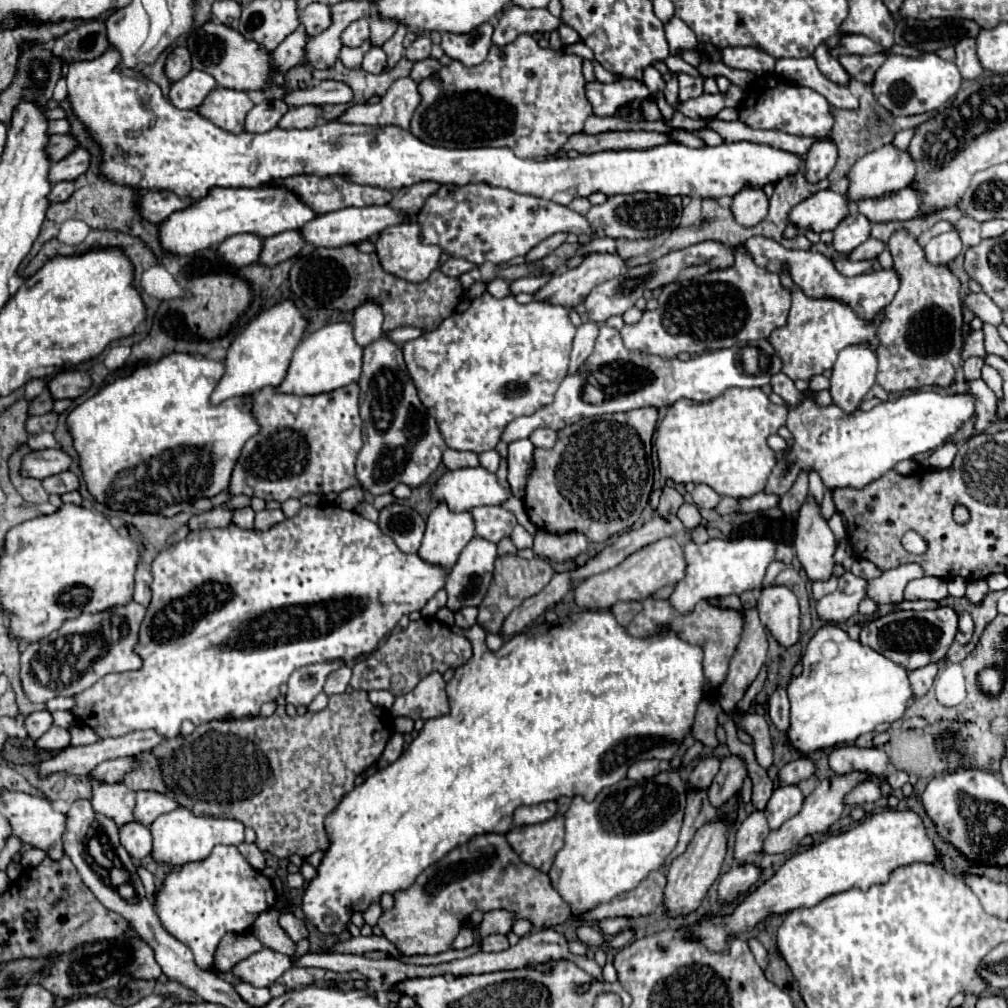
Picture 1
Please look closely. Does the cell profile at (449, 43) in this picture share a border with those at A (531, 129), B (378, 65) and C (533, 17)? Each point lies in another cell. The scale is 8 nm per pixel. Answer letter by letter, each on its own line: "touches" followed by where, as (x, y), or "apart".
A: touches (473, 65)
B: apart
C: touches (493, 33)

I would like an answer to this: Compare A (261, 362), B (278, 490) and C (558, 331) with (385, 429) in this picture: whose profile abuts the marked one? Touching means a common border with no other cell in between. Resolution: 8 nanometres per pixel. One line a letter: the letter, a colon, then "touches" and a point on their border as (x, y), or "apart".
A: apart
B: touches (361, 431)
C: touches (420, 399)

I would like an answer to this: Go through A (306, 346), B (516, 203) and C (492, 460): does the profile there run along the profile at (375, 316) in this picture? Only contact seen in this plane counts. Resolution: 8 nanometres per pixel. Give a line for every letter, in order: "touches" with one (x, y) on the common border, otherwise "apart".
A: touches (354, 338)
B: apart
C: apart

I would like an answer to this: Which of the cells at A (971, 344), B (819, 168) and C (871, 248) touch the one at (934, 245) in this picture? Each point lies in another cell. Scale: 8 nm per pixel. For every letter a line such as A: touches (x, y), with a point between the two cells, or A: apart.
A: apart
B: apart
C: apart

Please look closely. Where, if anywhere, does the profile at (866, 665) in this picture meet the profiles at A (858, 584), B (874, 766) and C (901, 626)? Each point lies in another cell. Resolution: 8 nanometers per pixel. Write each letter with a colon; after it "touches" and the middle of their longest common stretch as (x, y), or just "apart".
A: touches (831, 622)
B: touches (841, 745)
C: touches (884, 655)

